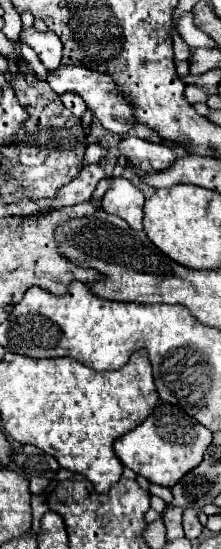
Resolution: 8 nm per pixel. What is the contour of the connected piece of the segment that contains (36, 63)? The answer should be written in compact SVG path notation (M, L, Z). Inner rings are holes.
M20 43L20 47L22 47L22 51L20 51L20 55L34 67L34 71L36 73L40 73L40 79L46 79L46 75L48 75L48 69L42 65L42 61L38 59L38 55L34 53L34 49L32 47L28 47L26 43Z

